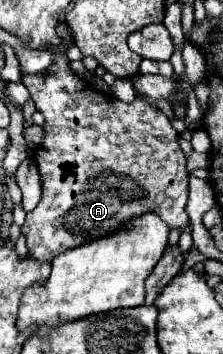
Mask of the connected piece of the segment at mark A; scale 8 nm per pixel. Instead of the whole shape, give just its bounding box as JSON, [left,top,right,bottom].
[22,58,190,262]

